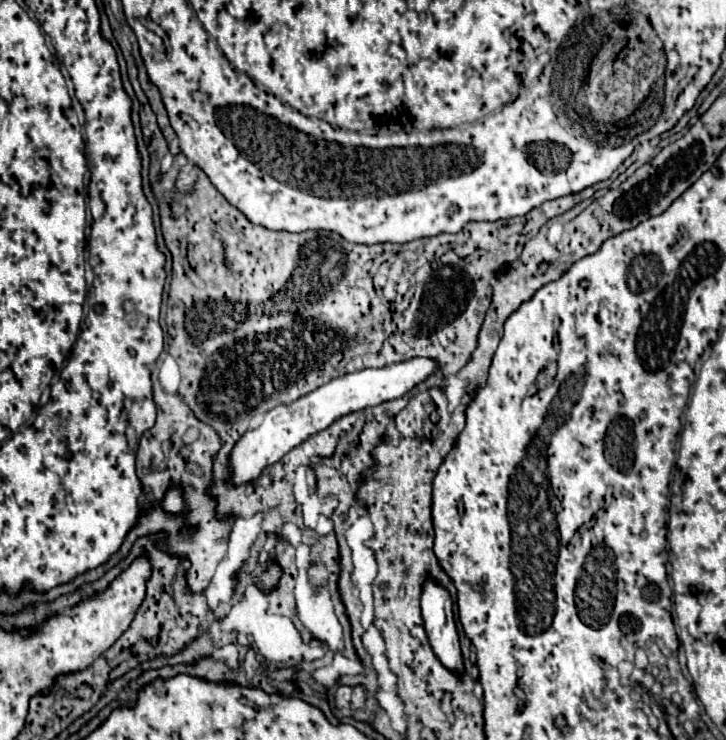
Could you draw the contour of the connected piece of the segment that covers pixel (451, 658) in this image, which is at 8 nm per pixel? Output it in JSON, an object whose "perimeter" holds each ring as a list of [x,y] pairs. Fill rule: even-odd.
{"perimeter":[[[427,577],[423,583],[421,609],[425,631],[435,655],[447,669],[463,671],[459,637],[453,619],[453,601],[449,591],[441,587],[433,577]]]}

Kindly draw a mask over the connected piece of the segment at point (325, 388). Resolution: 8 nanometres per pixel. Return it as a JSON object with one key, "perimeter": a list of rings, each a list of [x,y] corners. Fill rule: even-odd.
{"perimeter":[[[419,357],[419,359],[409,359],[403,363],[387,365],[381,369],[363,369],[363,371],[355,371],[355,373],[345,373],[289,405],[279,405],[279,407],[271,409],[257,429],[247,431],[237,441],[233,455],[231,455],[231,465],[233,465],[231,481],[235,485],[253,481],[267,465],[277,463],[283,455],[287,455],[291,449],[305,443],[311,435],[327,429],[333,421],[345,417],[353,411],[363,411],[367,407],[375,407],[385,401],[397,399],[397,397],[405,395],[409,389],[413,389],[417,383],[425,381],[435,371],[437,371],[435,361]]]}

